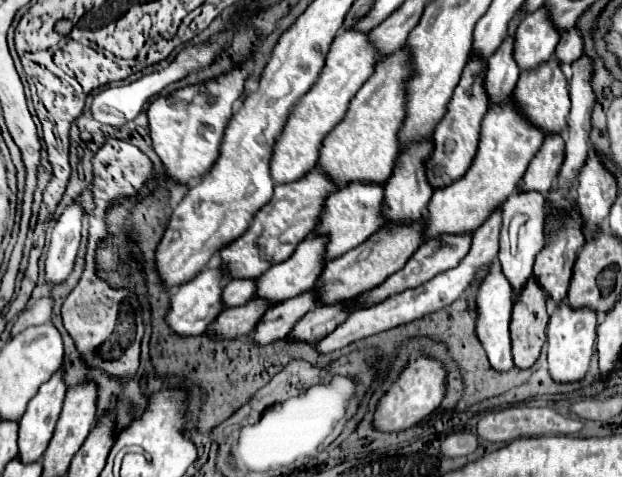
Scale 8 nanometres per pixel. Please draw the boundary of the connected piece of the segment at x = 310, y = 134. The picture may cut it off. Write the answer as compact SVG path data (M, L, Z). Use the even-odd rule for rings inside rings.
M355 30L340 31L335 36L327 54L318 82L300 98L292 114L288 116L282 134L274 144L270 160L270 176L278 184L294 182L318 164L320 144L324 136L344 118L350 100L358 88L370 78L378 60L376 48L370 43L368 34Z

